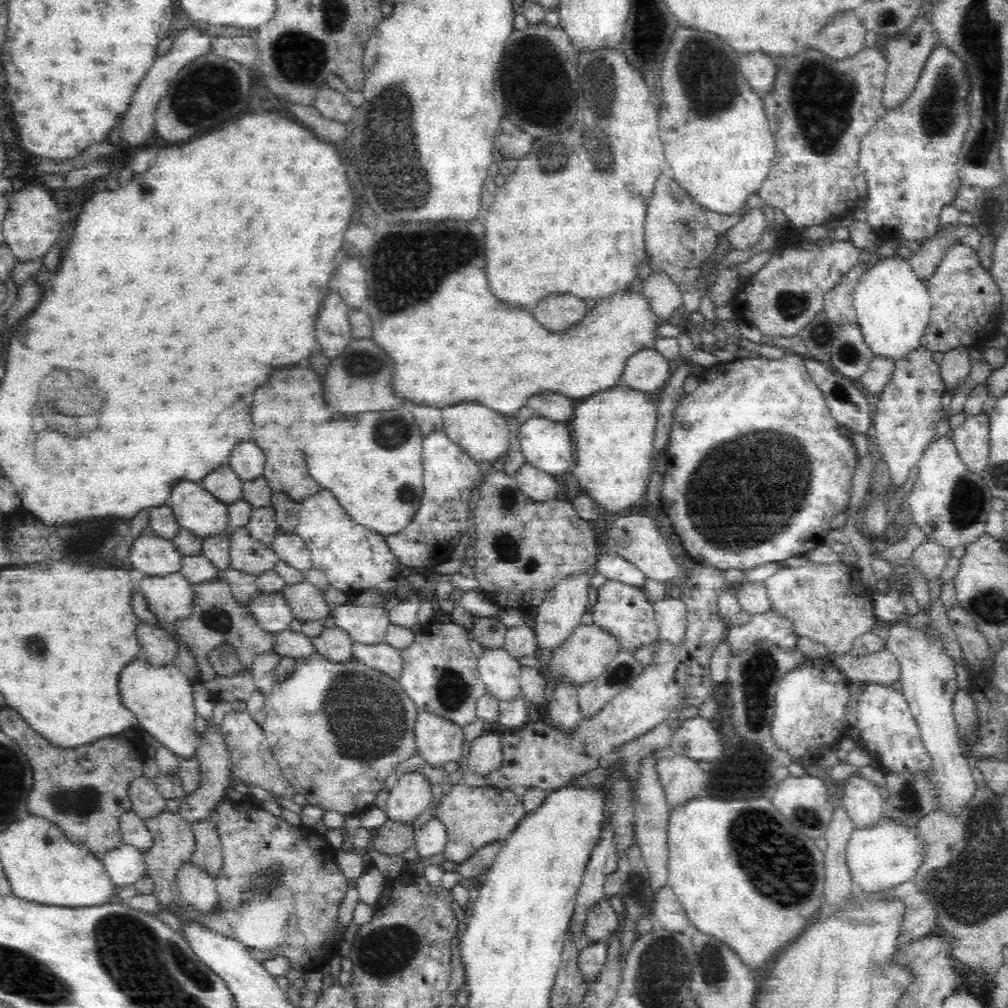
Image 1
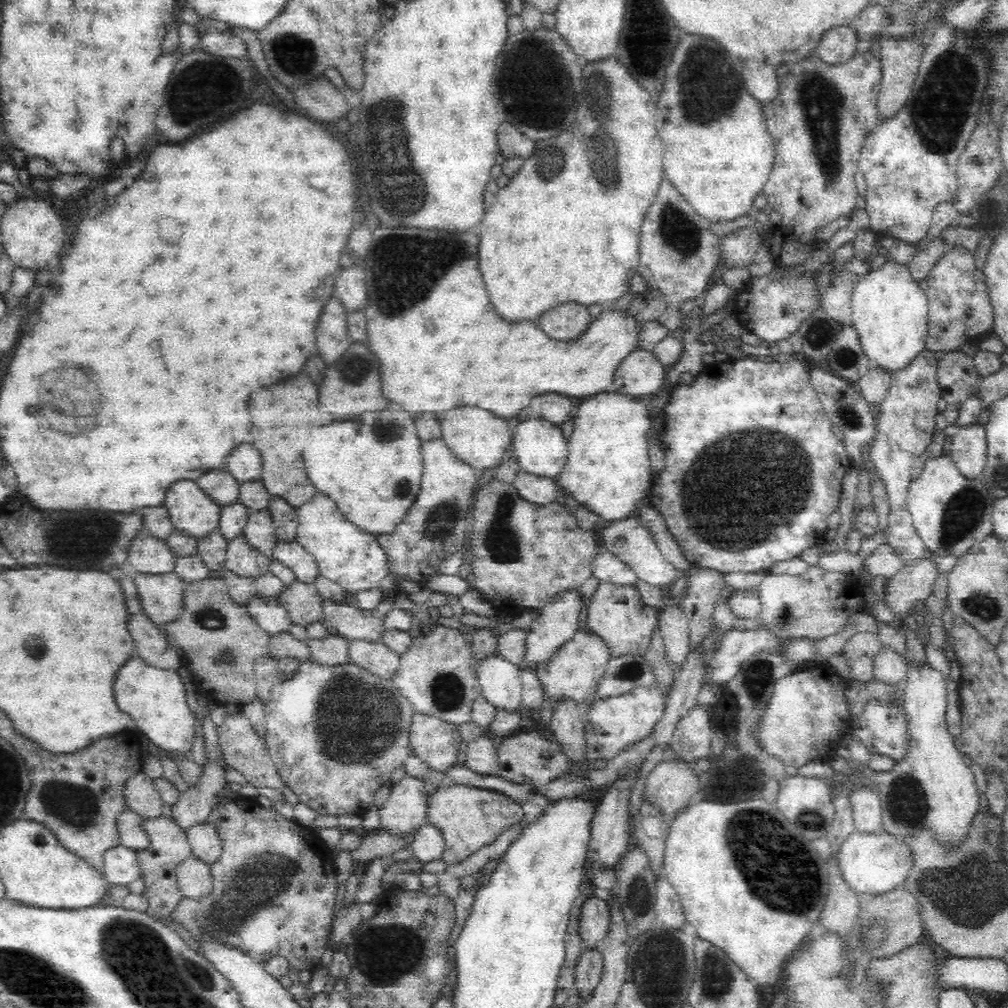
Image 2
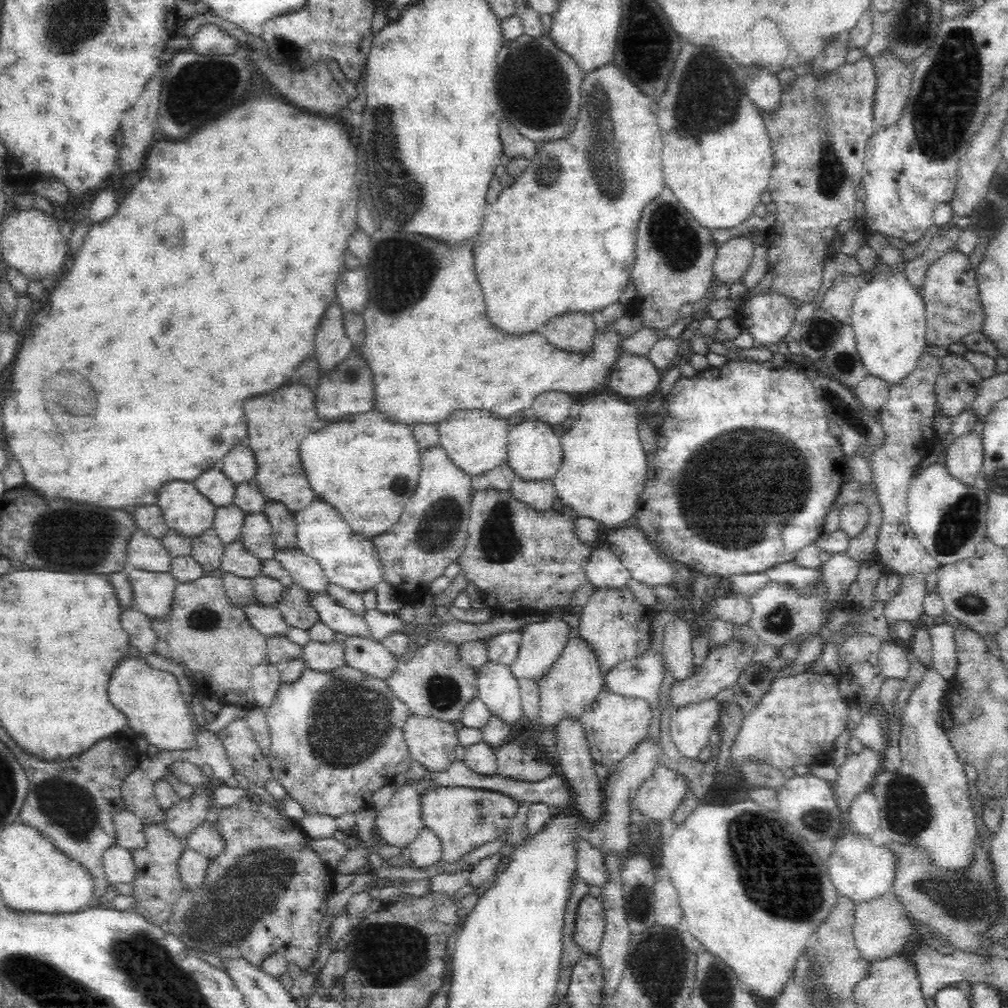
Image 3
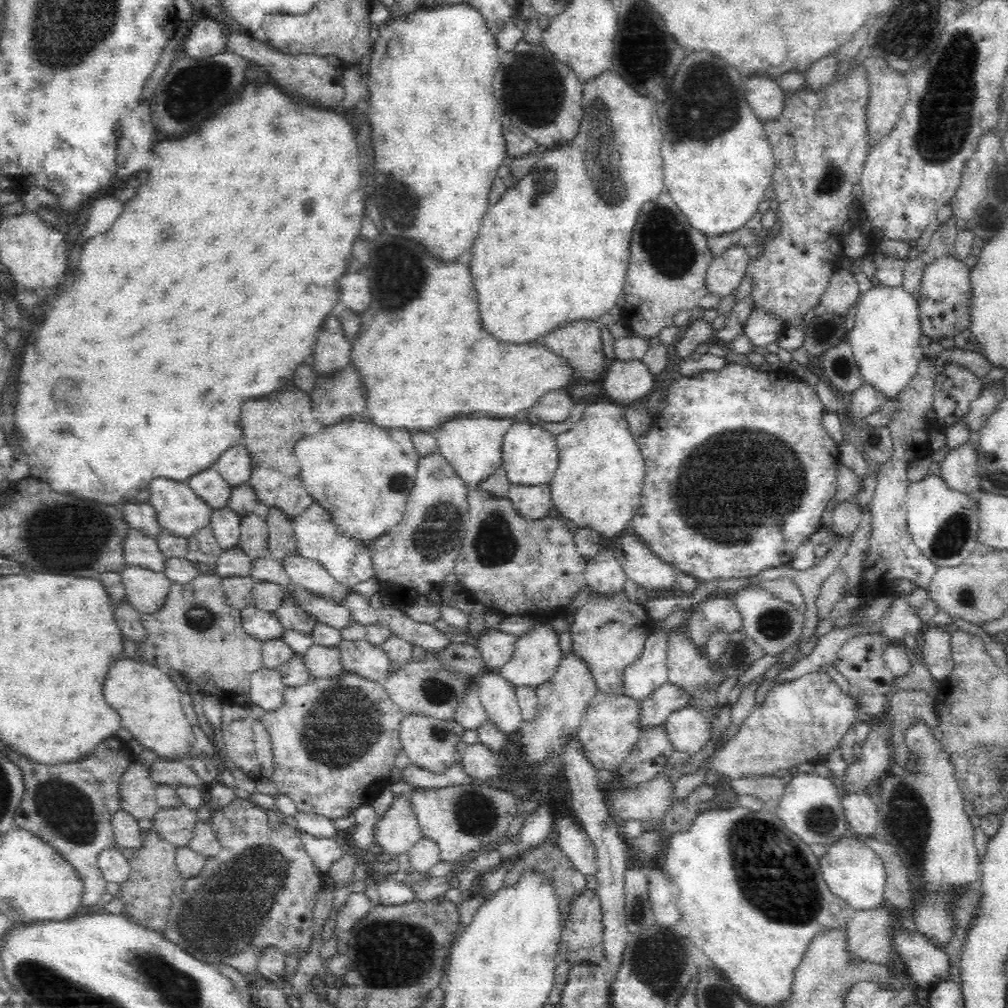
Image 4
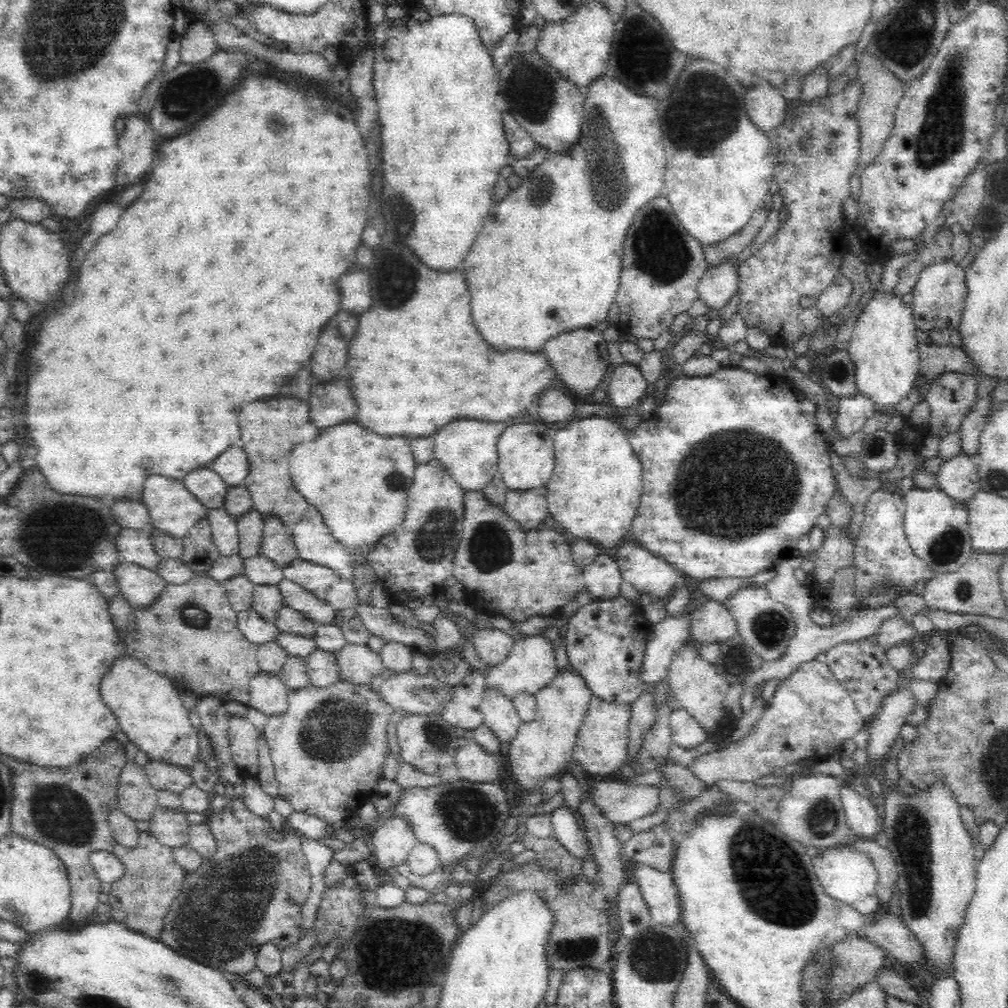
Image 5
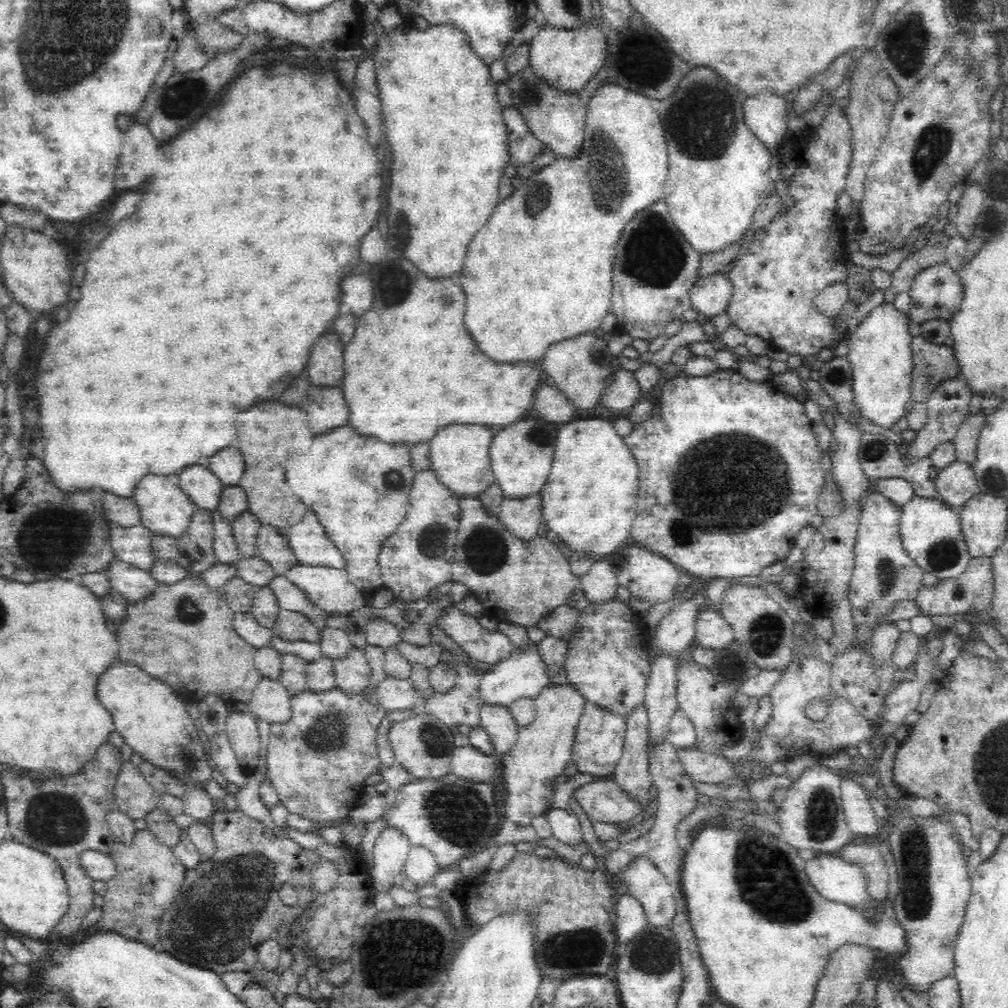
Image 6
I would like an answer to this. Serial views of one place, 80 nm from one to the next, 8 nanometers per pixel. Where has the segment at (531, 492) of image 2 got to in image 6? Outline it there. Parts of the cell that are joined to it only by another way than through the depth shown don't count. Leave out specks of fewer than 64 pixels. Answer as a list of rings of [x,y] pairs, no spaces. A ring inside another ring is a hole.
[[[539,494],[524,500],[503,500],[497,512],[503,532],[522,544],[536,538],[541,524],[540,504]]]

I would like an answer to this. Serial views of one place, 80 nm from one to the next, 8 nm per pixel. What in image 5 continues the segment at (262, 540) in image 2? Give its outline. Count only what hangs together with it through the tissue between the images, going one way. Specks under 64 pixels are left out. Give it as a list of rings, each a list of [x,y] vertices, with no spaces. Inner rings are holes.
[[[250,508],[235,518],[239,554],[243,557],[260,555],[260,537],[262,535],[264,519],[258,511]]]

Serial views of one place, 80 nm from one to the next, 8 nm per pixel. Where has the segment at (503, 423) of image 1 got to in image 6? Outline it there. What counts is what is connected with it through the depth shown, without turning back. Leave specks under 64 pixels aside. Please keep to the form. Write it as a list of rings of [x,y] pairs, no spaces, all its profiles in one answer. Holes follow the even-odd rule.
[[[452,424],[441,428],[429,440],[429,460],[439,484],[457,499],[477,499],[493,482],[488,469],[488,444],[494,434],[482,424]]]

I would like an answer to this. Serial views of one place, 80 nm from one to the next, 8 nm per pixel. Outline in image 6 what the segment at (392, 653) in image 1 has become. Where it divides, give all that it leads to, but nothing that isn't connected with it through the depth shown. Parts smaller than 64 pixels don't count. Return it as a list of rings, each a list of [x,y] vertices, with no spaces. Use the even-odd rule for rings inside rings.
[[[350,651],[344,658],[331,662],[336,688],[342,695],[356,696],[368,684],[370,671],[362,651]]]

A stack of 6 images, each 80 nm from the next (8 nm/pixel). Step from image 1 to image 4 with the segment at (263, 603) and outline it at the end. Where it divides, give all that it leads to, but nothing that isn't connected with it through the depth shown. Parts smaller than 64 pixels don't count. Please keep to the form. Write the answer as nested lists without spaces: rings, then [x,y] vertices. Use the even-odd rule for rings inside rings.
[[[246,607],[239,611],[240,625],[246,634],[261,643],[264,641],[280,639],[284,631],[282,625],[278,623],[276,614],[262,612],[255,607]]]

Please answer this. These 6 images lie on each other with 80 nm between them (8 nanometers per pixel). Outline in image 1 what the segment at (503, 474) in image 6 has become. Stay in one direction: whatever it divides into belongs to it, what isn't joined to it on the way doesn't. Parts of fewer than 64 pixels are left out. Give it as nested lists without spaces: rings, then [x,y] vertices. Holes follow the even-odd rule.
[[[533,416],[517,428],[518,450],[524,464],[550,476],[568,470],[573,462],[570,425]]]

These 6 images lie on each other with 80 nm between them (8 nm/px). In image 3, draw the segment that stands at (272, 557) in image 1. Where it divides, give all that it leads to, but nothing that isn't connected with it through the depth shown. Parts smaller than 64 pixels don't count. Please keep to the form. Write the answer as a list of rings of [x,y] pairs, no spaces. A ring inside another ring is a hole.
[[[240,538],[224,547],[219,563],[220,571],[243,577],[254,577],[260,568],[260,561],[246,550]]]

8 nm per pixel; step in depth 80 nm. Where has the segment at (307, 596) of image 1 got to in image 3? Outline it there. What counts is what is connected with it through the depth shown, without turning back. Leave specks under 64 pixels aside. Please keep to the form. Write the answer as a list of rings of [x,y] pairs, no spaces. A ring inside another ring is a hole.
[[[292,584],[282,592],[282,598],[276,609],[282,615],[287,627],[307,631],[319,621],[316,612],[307,606],[303,590]]]

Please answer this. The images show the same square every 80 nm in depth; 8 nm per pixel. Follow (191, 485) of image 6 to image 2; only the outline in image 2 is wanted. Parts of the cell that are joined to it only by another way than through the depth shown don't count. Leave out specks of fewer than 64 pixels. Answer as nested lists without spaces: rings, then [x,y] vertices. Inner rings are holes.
[[[221,466],[202,474],[195,482],[216,504],[224,506],[237,503],[239,483]]]

